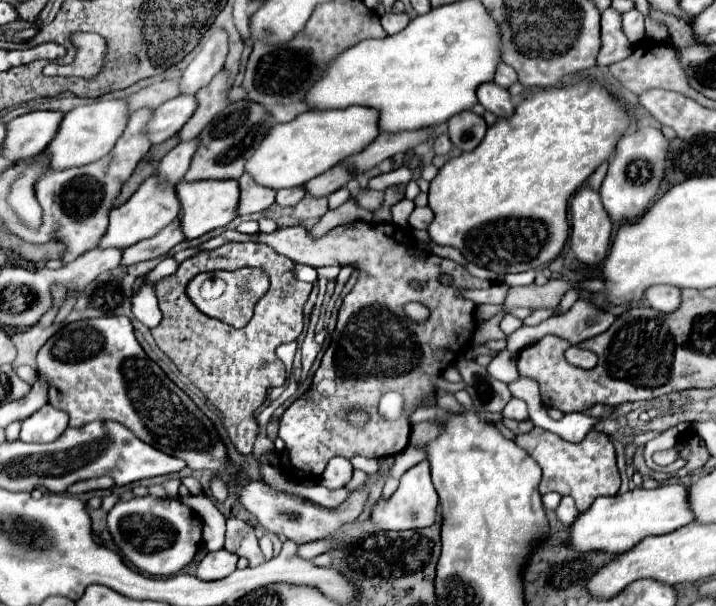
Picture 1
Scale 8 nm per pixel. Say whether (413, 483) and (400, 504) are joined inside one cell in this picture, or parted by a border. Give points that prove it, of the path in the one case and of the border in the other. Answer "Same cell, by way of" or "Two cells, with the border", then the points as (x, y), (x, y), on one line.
Same cell, by way of (402, 494)

